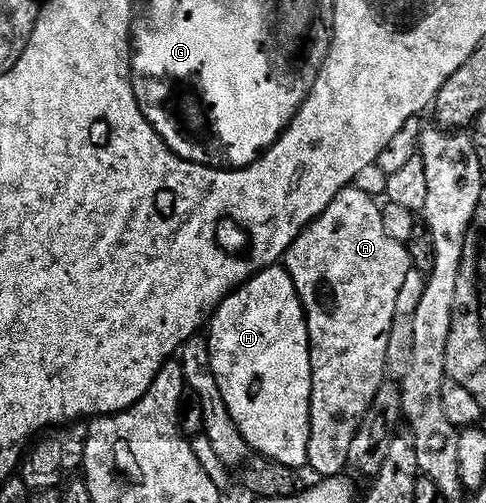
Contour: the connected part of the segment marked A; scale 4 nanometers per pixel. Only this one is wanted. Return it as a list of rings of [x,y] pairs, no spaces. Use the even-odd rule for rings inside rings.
[[[352,186],[339,190],[339,194],[335,194],[335,198],[331,198],[331,202],[327,202],[325,209],[294,238],[283,257],[283,266],[287,270],[287,274],[291,274],[291,282],[301,299],[301,309],[305,312],[305,325],[307,326],[307,334],[309,335],[311,394],[309,395],[307,464],[310,469],[313,467],[317,471],[316,475],[318,477],[336,476],[348,465],[347,450],[351,446],[351,438],[355,438],[357,424],[363,418],[367,406],[371,406],[371,398],[375,398],[375,390],[379,390],[379,386],[387,376],[385,355],[387,354],[388,334],[391,330],[393,315],[395,314],[395,304],[399,288],[403,286],[403,278],[407,278],[407,270],[411,265],[408,250],[406,250],[404,243],[387,234],[387,231],[383,228],[381,207],[382,205],[374,197],[363,194],[363,190]]]

